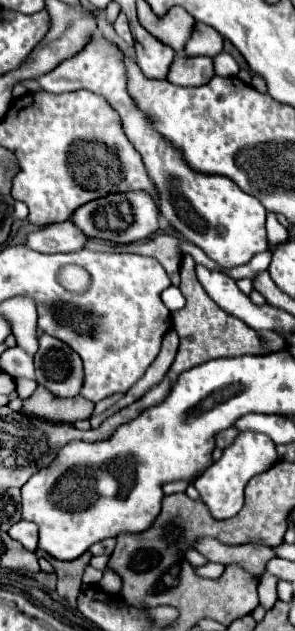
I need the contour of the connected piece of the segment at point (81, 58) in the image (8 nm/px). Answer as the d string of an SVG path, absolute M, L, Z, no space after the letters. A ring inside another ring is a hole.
M92 36L80 52L76 52L72 58L62 60L60 66L40 76L38 82L46 92L52 94L64 94L86 88L106 98L106 102L118 112L120 124L128 140L144 158L146 172L152 178L158 192L162 216L170 222L174 230L178 230L194 246L202 248L220 266L242 266L250 262L254 254L268 250L264 230L266 208L260 202L256 202L254 196L242 192L230 178L218 174L204 174L186 166L184 158L180 156L182 152L152 128L148 116L136 106L136 102L128 94L124 56L116 44L112 44L104 36Z

